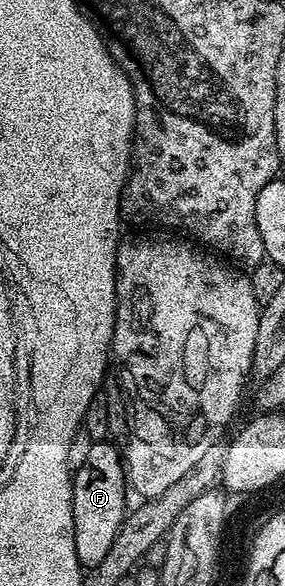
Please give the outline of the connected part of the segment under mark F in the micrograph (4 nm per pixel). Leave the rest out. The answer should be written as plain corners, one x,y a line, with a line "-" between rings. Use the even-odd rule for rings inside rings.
94,441
91,445
90,457
86,466
73,475
73,516
75,517
75,549
82,568
92,569
107,557
107,549
113,547
115,537
127,514
125,507
125,491
127,492
127,472
123,462
122,452
116,451
114,444
109,441

